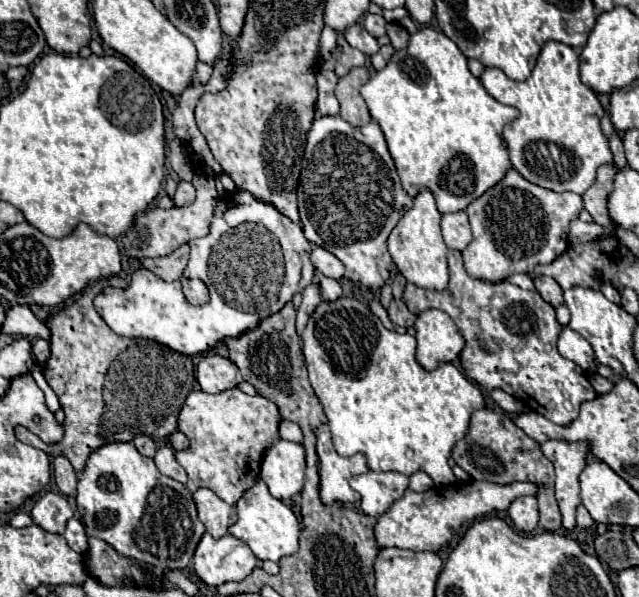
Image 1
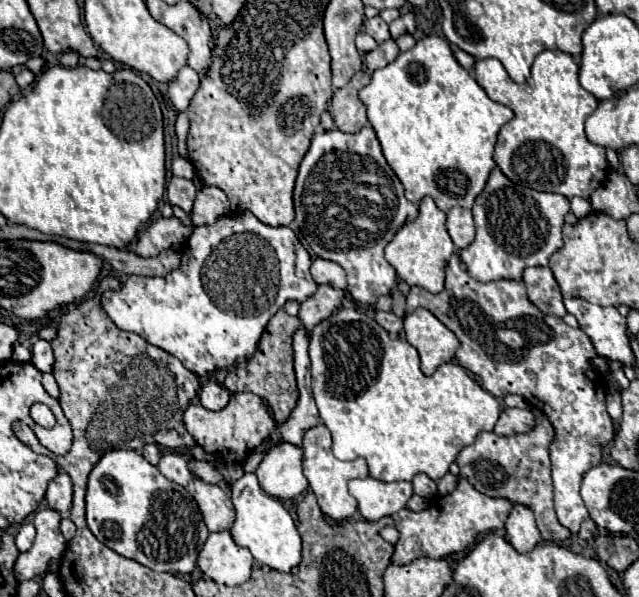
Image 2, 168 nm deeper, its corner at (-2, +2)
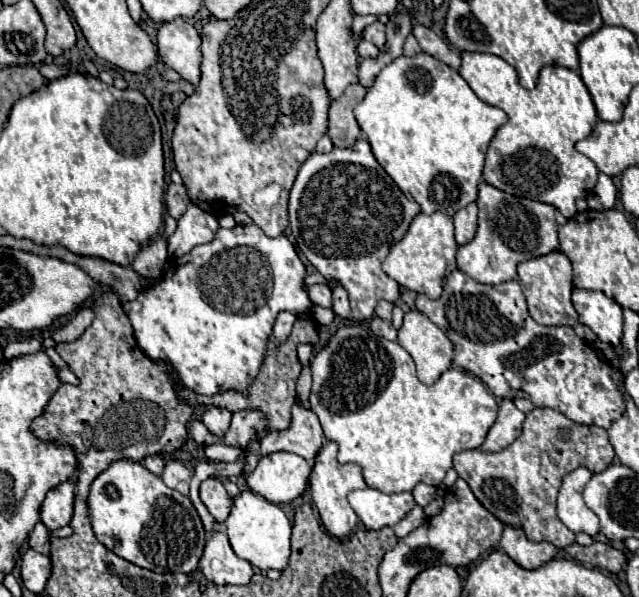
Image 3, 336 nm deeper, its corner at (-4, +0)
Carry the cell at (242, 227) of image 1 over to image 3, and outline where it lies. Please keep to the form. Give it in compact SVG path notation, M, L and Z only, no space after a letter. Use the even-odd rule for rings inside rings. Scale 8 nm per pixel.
M256 224L236 226L232 230L218 228L212 242L200 244L200 246L192 248L188 254L184 254L180 258L172 258L170 264L168 264L168 268L166 268L166 272L164 272L164 276L156 284L140 290L140 294L134 300L124 302L122 308L124 308L126 316L130 318L130 324L132 324L134 334L136 334L136 342L144 350L144 354L148 354L150 358L156 358L156 360L168 360L168 362L172 362L174 368L176 368L176 372L180 374L180 380L192 392L204 394L204 396L214 396L214 394L220 394L224 390L240 390L242 394L246 394L250 382L258 374L258 370L262 366L262 360L266 356L266 340L268 340L268 336L272 332L272 326L274 326L274 320L276 320L278 312L288 310L292 314L306 314L306 312L312 310L312 300L308 296L308 288L304 286L304 278L306 278L306 266L300 260L294 244L288 240L286 234L280 234L278 238L268 238Z

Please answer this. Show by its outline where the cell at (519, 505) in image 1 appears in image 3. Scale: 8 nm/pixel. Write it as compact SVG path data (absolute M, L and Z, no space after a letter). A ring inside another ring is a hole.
M514 526L504 528L500 546L516 564L528 570L542 566L556 554L556 548L550 542L532 542L526 538L526 532L522 528Z

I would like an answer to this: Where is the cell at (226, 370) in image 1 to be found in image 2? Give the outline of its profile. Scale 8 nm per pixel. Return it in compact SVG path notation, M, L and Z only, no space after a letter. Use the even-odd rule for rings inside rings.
M208 380L200 392L200 404L206 408L206 410L212 410L212 412L218 412L222 410L230 400L230 392L226 388L222 388L216 380Z

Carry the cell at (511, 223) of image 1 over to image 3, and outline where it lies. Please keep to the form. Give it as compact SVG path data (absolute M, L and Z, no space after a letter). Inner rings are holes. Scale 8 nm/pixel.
M486 180L478 186L478 232L472 242L456 252L458 268L480 284L502 284L516 280L516 266L524 260L552 254L560 248L558 224L554 220L556 208L552 204L518 198L506 194Z

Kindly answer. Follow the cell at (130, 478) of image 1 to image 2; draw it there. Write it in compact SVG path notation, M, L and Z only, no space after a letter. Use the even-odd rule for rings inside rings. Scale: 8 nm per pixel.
M112 450L102 456L88 478L86 520L92 534L120 556L132 558L154 572L190 574L208 528L194 496L166 480L156 466L134 450Z

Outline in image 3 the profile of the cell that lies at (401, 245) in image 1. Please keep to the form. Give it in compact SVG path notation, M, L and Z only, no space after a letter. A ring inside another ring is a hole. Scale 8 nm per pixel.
M420 212L412 220L406 236L390 248L390 254L382 262L382 270L408 290L428 294L430 298L440 298L440 294L444 292L446 272L456 268L457 250L458 244L454 240L452 220L444 212L434 212L434 214Z

